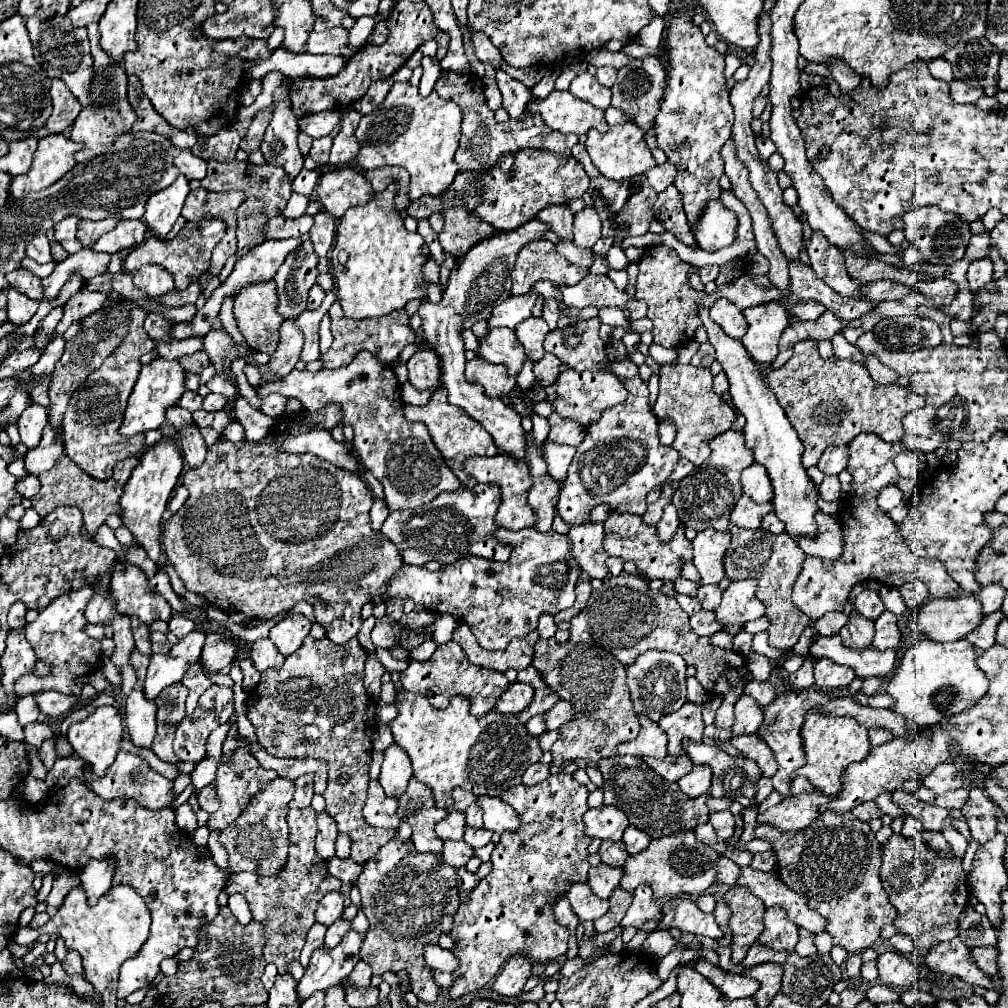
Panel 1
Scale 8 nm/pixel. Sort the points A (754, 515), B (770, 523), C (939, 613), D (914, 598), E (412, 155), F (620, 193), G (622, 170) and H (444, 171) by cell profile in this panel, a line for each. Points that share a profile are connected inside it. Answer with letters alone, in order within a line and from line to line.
A
B
C
D
E H
F
G

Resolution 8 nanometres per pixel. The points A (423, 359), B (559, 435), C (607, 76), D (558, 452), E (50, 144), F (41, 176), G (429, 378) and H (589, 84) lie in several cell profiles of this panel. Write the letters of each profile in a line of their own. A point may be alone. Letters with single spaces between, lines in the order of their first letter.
A G
B
C
D
E F
H

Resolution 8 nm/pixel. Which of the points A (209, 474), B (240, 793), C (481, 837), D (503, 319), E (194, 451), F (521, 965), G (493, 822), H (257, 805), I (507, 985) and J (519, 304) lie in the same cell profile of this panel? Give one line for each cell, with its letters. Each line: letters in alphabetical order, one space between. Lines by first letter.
A
B
C
D J
E
F I
G
H

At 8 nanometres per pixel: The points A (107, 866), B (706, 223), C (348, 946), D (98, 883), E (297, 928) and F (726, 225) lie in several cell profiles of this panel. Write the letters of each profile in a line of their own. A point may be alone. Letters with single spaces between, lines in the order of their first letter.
A D
B F
C
E

